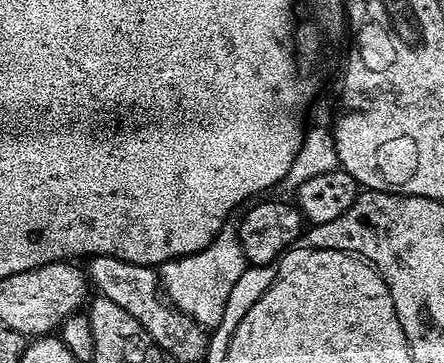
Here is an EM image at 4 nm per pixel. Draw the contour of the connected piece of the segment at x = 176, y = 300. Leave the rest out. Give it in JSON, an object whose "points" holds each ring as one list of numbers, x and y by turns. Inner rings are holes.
{"points":[[226,226,203,250,160,265,161,290,173,307,190,316,201,327,212,330,217,328,223,318,223,306,227,306,227,297,235,282,239,282,239,274,243,274,246,266,247,261,236,231]]}

